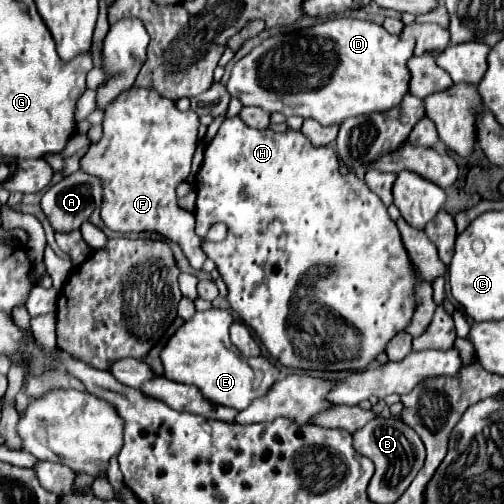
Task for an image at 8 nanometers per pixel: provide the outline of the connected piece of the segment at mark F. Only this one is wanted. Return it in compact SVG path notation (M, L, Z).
M128 88L112 104L108 104L104 114L104 136L90 144L86 156L80 160L80 168L92 176L98 176L104 186L104 202L102 202L102 220L110 230L132 234L132 232L158 232L160 236L176 242L184 256L188 258L194 270L200 270L206 254L200 248L200 238L194 232L196 220L194 214L182 210L176 204L176 186L186 180L190 174L190 164L194 156L194 148L198 142L198 114L194 110L180 112L176 104L148 88Z

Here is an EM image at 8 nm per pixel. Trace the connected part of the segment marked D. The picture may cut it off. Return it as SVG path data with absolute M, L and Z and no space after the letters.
M356 18L328 20L310 28L302 28L288 34L272 34L262 40L252 52L234 64L226 90L230 96L240 98L244 106L256 106L266 112L282 112L284 116L312 118L324 126L340 124L346 118L386 112L400 104L402 96L408 92L410 72L406 68L408 58L412 58L414 40L404 40L402 36L388 34L382 26Z

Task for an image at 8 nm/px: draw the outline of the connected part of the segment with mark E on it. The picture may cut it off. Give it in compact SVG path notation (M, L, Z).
M211 308L206 312L196 312L188 322L184 322L162 350L164 376L196 386L206 400L234 410L244 410L254 398L260 398L274 384L278 368L268 362L268 358L244 358L228 338L228 328L232 316L224 309Z

